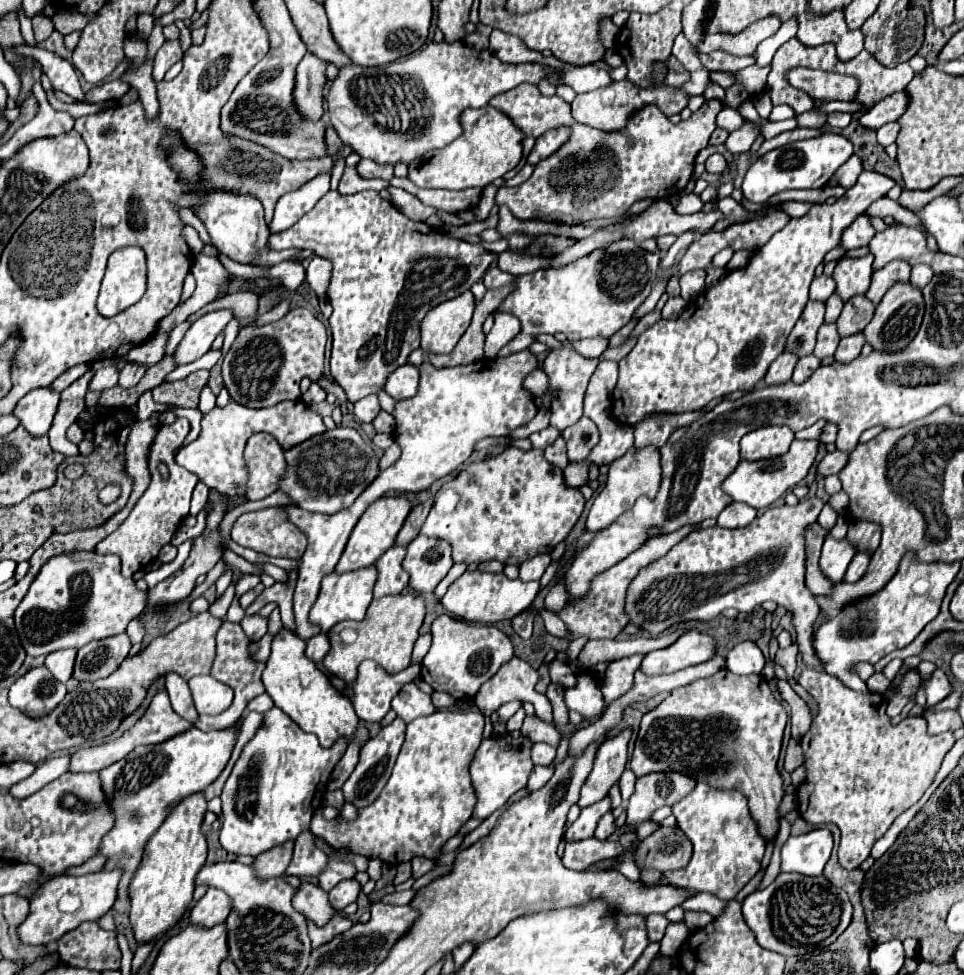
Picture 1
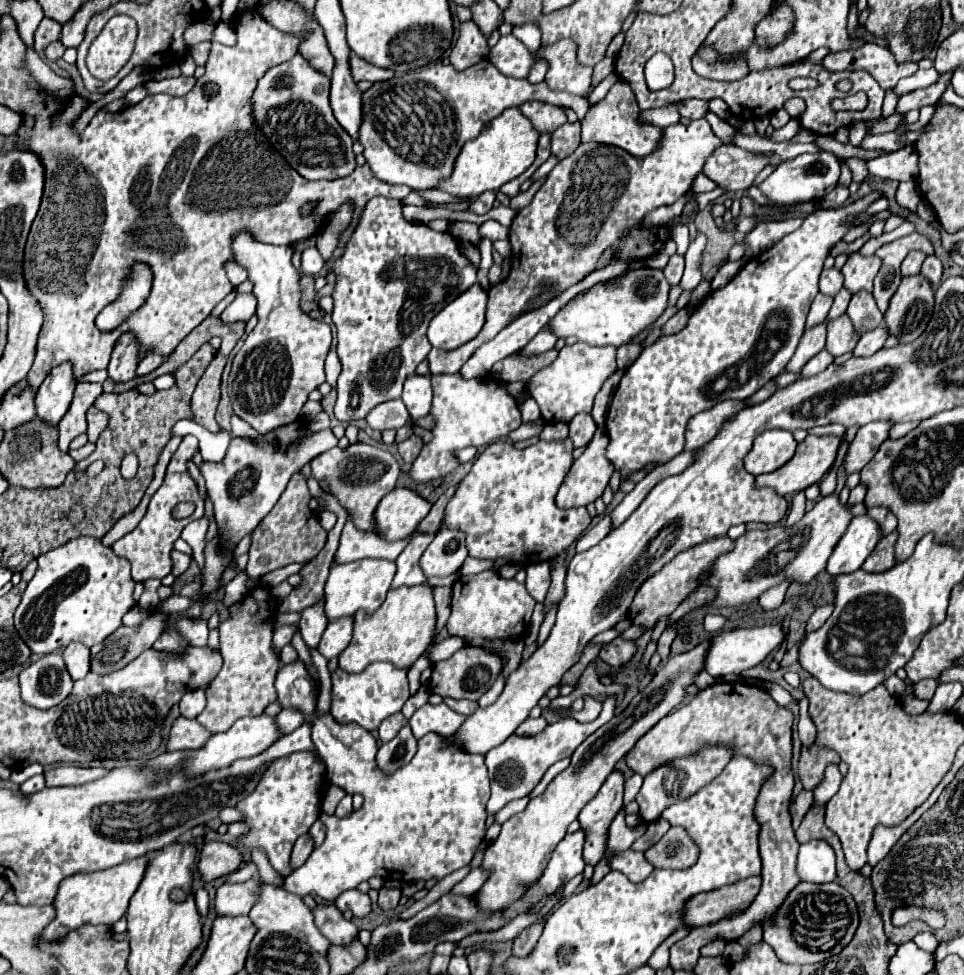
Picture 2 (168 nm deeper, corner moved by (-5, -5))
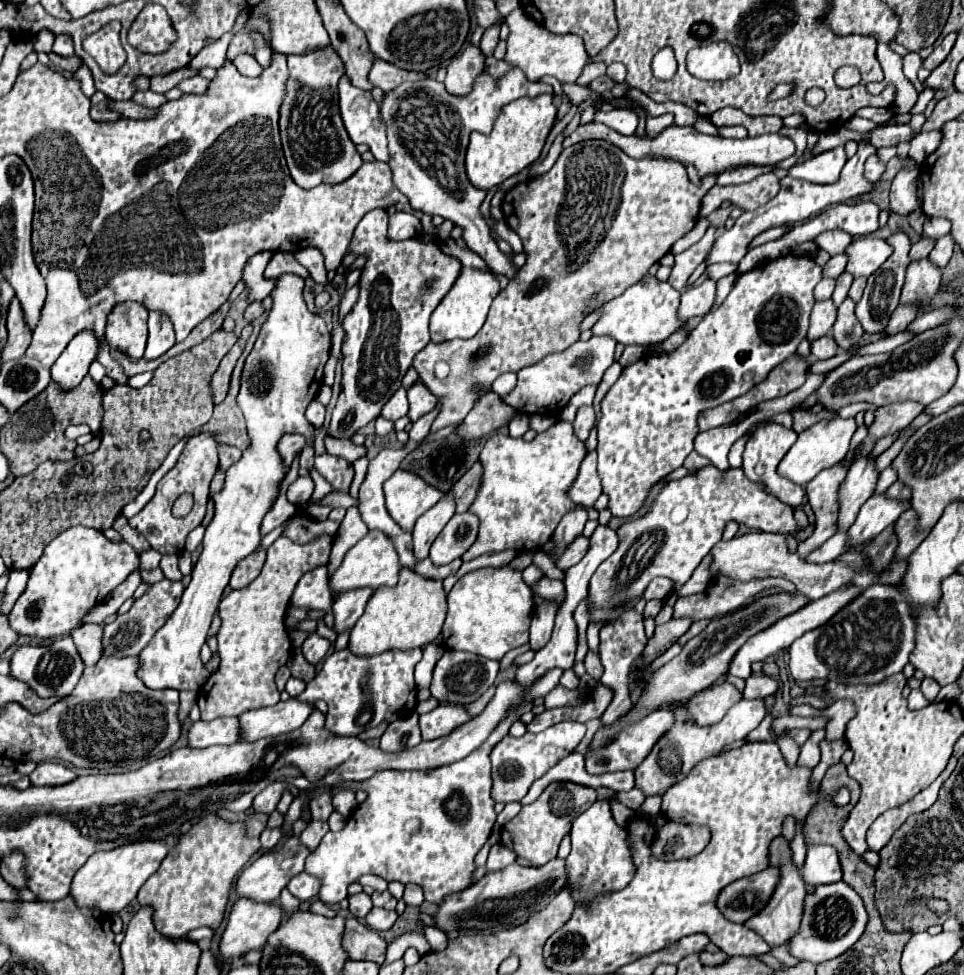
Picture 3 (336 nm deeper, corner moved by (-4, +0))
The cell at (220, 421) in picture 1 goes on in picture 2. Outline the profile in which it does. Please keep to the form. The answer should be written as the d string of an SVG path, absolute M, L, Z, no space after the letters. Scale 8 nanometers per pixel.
M290 423L288 427L280 427L280 431L268 431L264 433L264 439L266 443L258 445L250 437L232 437L222 461L202 461L198 467L206 479L208 497L214 505L214 517L220 531L220 551L224 551L224 555L228 555L242 537L258 527L258 523L276 505L290 477L302 465L338 443L330 429L308 433L308 429L302 429L300 423Z

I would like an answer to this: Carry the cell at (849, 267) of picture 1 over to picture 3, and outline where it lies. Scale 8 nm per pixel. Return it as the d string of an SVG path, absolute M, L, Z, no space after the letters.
M855 238L847 246L847 272L851 272L855 278L859 276L871 276L887 256L891 256L891 246L881 238Z

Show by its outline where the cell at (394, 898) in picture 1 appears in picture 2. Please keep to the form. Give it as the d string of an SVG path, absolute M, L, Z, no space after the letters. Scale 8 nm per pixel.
M472 869L460 883L456 883L452 887L450 893L456 893L456 895L472 895L472 893L476 893L482 887L482 883L486 881L486 877L488 877L488 873L484 869Z

